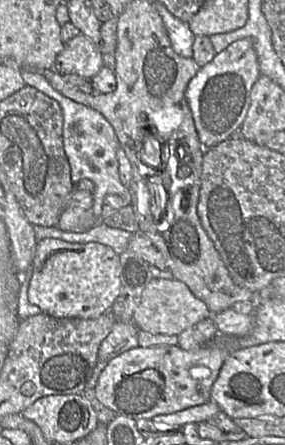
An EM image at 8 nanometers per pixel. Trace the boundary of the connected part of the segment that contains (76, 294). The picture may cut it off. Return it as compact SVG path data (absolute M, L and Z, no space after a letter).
M41 239L29 269L28 300L43 313L56 318L95 319L112 309L120 293L120 276L119 253L109 246Z

